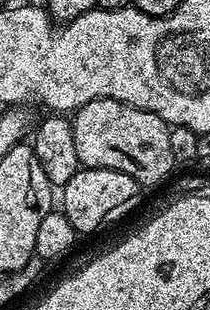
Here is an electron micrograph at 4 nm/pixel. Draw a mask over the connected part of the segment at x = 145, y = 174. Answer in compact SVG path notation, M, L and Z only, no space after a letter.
M94 99L74 112L71 128L82 166L129 173L129 177L133 177L144 188L161 182L175 163L175 147L171 144L172 128L164 119L157 117L157 113L149 113L121 101Z

